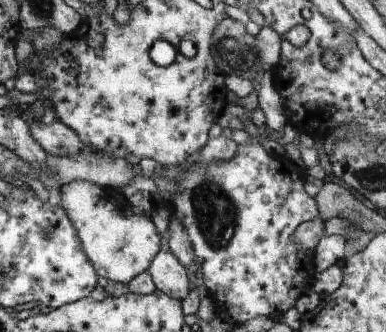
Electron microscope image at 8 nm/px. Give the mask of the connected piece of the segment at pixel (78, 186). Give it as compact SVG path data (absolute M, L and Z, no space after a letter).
M74 180L61 187L61 203L66 215L73 223L80 235L81 245L89 261L94 265L98 275L128 284L134 277L139 276L144 270L151 267L152 260L158 255L160 249L160 237L152 219L136 214L121 195L109 188L103 188L86 180Z

